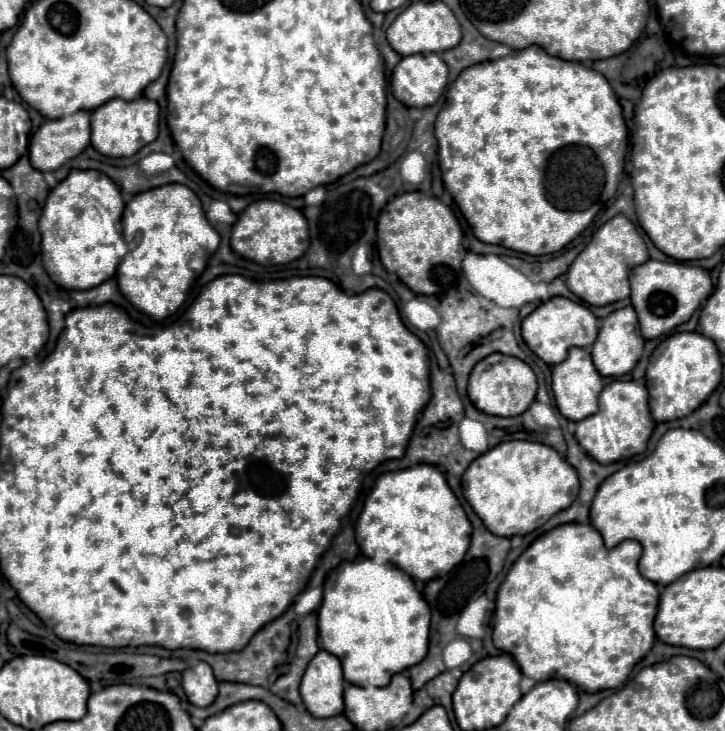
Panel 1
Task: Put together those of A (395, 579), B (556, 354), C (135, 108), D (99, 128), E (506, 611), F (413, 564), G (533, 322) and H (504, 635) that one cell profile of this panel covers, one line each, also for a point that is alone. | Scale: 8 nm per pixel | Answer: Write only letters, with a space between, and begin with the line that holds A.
A
B G
C D
E H
F

